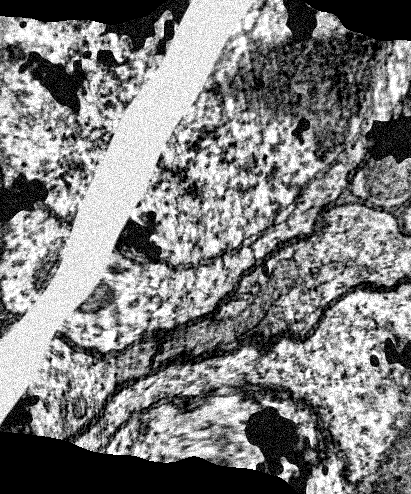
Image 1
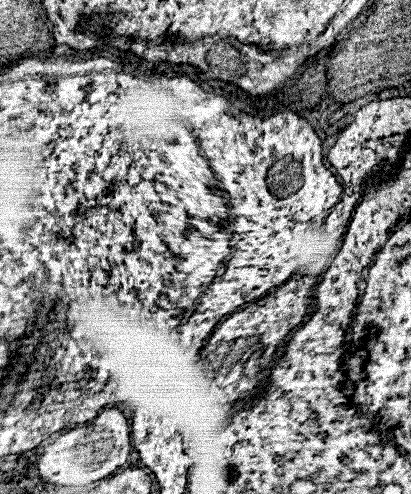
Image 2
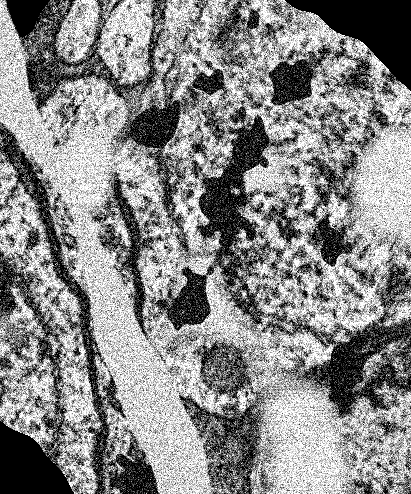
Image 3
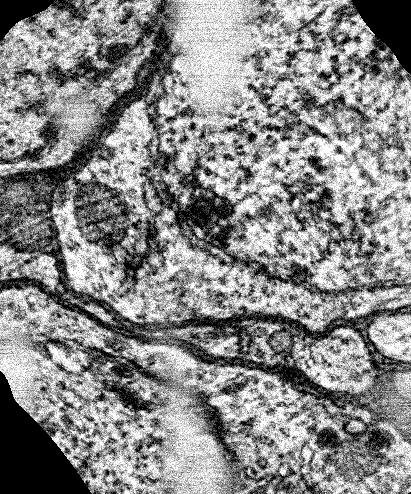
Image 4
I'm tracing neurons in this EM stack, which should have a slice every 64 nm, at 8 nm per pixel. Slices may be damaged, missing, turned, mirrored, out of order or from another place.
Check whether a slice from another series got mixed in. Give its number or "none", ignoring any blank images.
none

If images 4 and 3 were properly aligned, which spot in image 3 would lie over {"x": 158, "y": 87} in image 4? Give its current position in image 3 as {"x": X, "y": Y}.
{"x": 346, "y": 333}

